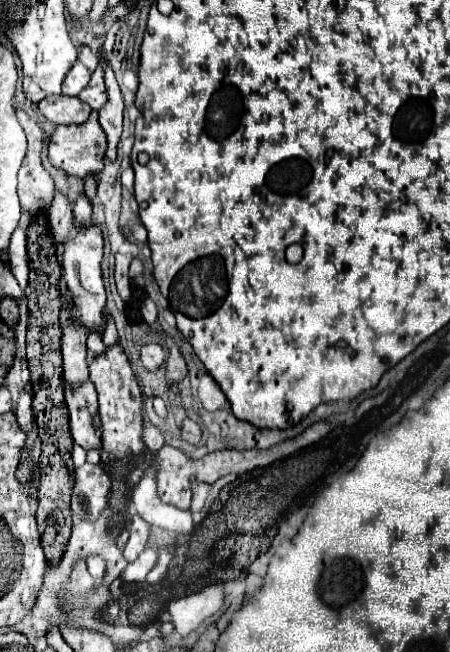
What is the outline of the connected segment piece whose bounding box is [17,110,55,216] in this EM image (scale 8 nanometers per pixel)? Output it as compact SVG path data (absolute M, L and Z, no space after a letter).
M17 110L17 116L29 140L27 156L19 170L19 200L21 208L35 216L51 206L51 198L55 192L55 184L49 172L41 166L41 146L47 134L23 110Z

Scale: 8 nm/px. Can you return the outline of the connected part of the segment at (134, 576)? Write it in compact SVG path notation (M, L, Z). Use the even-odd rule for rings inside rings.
M145 548L139 558L135 562L131 562L121 574L119 574L119 580L121 582L145 582L145 576L147 572L153 568L157 560L157 552L153 548Z

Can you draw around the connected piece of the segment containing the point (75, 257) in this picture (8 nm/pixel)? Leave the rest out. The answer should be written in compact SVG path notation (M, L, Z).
M89 222L77 228L75 236L63 244L63 284L73 294L71 316L85 324L89 330L101 326L101 310L105 306L105 288L101 278L101 258L103 258L103 230L99 224Z

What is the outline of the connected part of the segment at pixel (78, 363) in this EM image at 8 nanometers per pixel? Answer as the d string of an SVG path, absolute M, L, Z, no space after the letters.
M61 320L61 354L63 354L63 376L71 384L89 380L87 370L87 329L73 320Z

